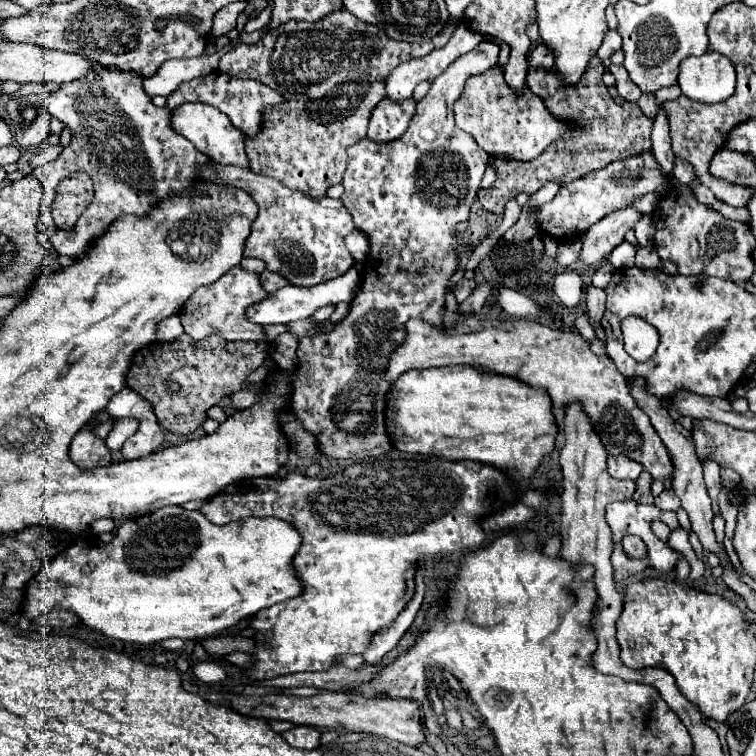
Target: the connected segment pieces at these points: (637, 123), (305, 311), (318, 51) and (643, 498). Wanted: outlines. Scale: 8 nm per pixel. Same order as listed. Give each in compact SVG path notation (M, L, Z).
M590 60L584 78L580 78L580 82L574 86L576 94L562 94L560 76L556 72L540 70L540 68L528 70L526 84L532 90L532 94L544 100L544 106L548 106L550 114L554 114L560 120L568 120L572 124L572 130L564 134L564 138L552 142L552 146L548 146L534 160L496 162L498 168L496 182L486 190L478 190L478 202L482 204L484 210L502 216L506 202L516 198L520 192L534 194L550 180L558 184L568 184L576 178L586 176L592 170L600 170L608 166L610 162L624 160L652 150L652 142L650 142L652 120L646 118L636 104L634 106L616 104L614 98L610 98L606 84L602 82L602 74L604 74L602 60Z
M354 266L346 274L342 274L340 278L328 280L328 282L318 284L318 286L310 286L310 288L284 286L276 294L270 294L268 298L252 304L248 308L248 320L256 322L260 326L266 326L266 324L290 324L294 320L302 320L302 318L312 316L322 306L340 304L340 302L352 302L352 298L356 296L356 290L360 288L360 274L362 274L362 270Z
M336 10L320 22L286 22L276 30L268 30L258 42L246 44L236 42L220 58L218 72L232 78L252 78L264 82L274 92L278 92L284 102L274 108L266 108L262 114L260 132L246 136L246 154L250 160L250 170L262 176L272 176L280 184L310 194L312 198L326 196L326 190L342 182L346 168L346 148L366 138L366 128L372 110L384 98L384 78L400 64L418 56L426 56L434 48L432 42L408 44L392 40L368 22L360 22L348 10Z
M642 472L640 478L636 480L636 492L634 492L634 500L636 502L644 502L644 504L654 504L654 496L650 492L654 478L650 472Z

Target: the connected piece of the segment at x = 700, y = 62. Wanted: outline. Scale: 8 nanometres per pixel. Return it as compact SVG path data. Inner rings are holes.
M718 52L684 58L678 66L678 86L684 96L704 104L724 102L734 94L736 72L728 58Z

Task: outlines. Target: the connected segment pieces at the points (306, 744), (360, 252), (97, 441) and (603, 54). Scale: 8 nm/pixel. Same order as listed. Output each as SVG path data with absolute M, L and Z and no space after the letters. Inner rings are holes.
M294 726L292 730L286 730L280 734L290 746L314 750L320 744L320 732L312 726Z
M354 230L354 232L350 232L350 234L346 236L346 246L348 246L350 254L354 256L354 260L356 260L358 264L364 264L364 262L366 262L370 246L368 246L368 238L364 236L362 230Z
M88 422L72 440L70 444L70 458L80 468L96 468L108 466L112 462L110 450L102 438L94 434L96 422Z
M610 30L610 32L604 36L602 46L598 48L598 56L600 56L602 60L606 60L606 58L610 58L616 50L620 50L620 46L622 46L620 34L618 34L616 30Z

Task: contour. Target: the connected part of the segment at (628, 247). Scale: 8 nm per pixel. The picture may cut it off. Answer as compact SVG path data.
M622 242L620 246L616 246L610 254L610 264L614 268L626 268L626 266L634 266L634 256L636 256L636 246Z

